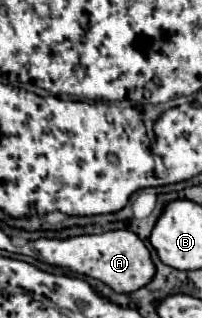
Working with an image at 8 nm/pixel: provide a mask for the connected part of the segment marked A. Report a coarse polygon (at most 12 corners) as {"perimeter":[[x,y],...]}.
{"perimeter":[[127,231],[37,239],[33,259],[133,293],[153,259]]}

